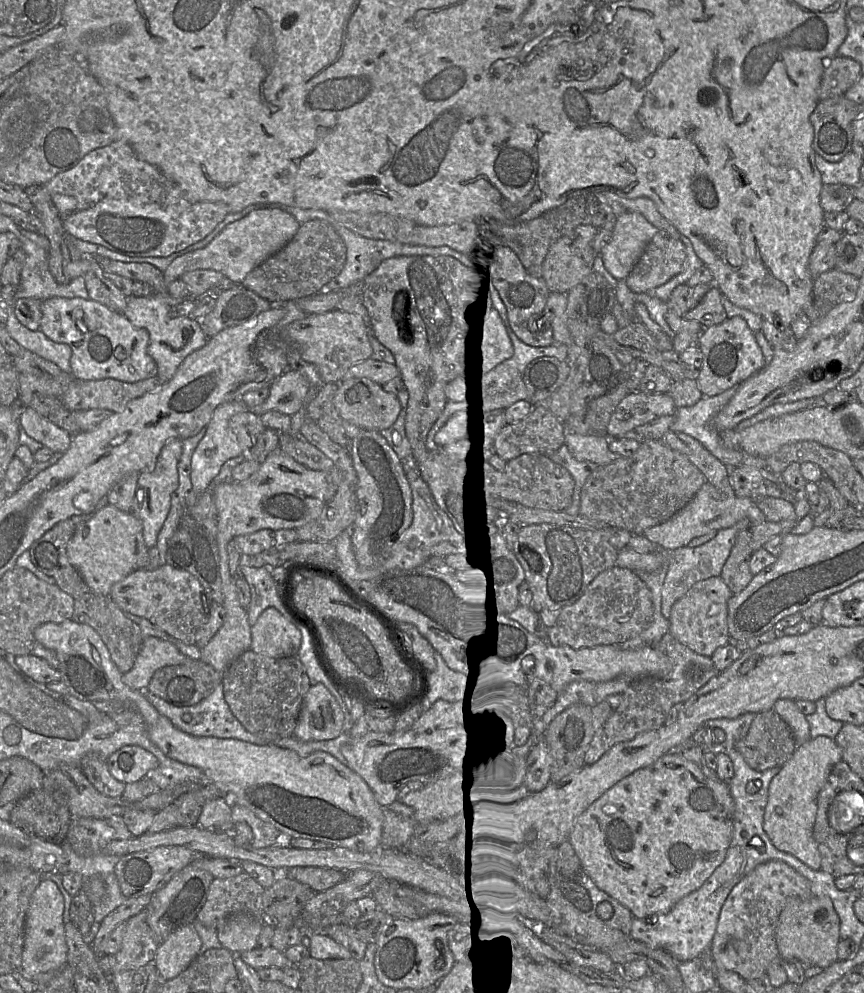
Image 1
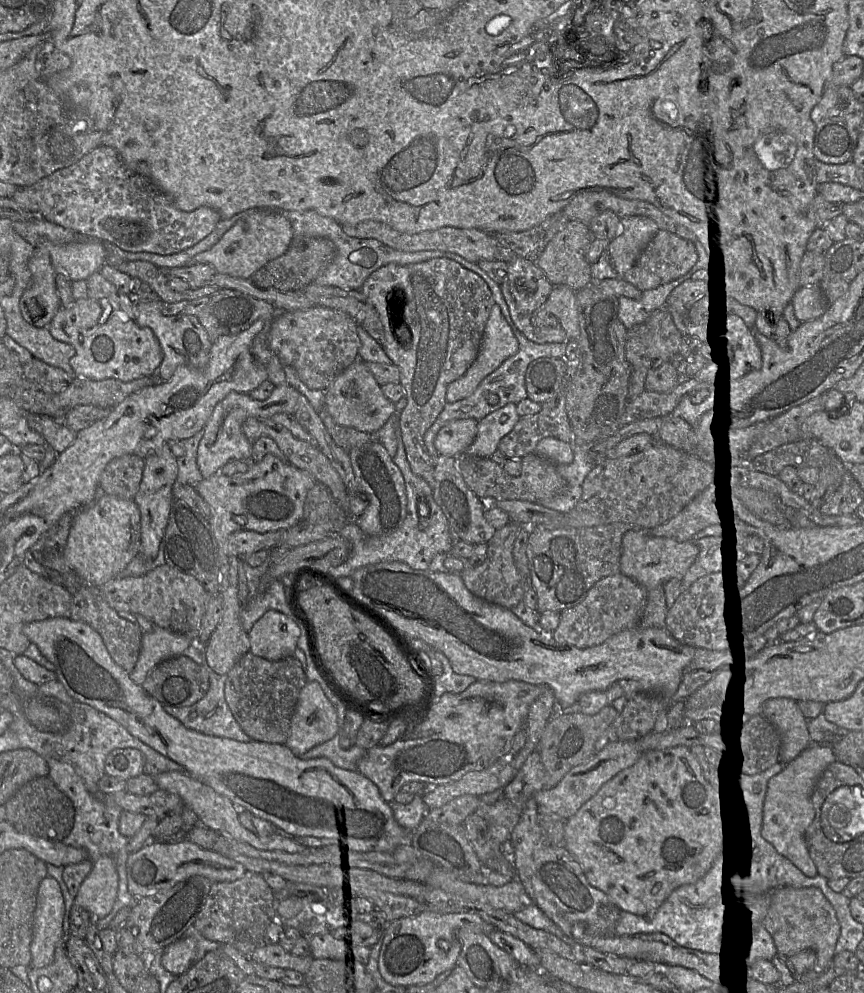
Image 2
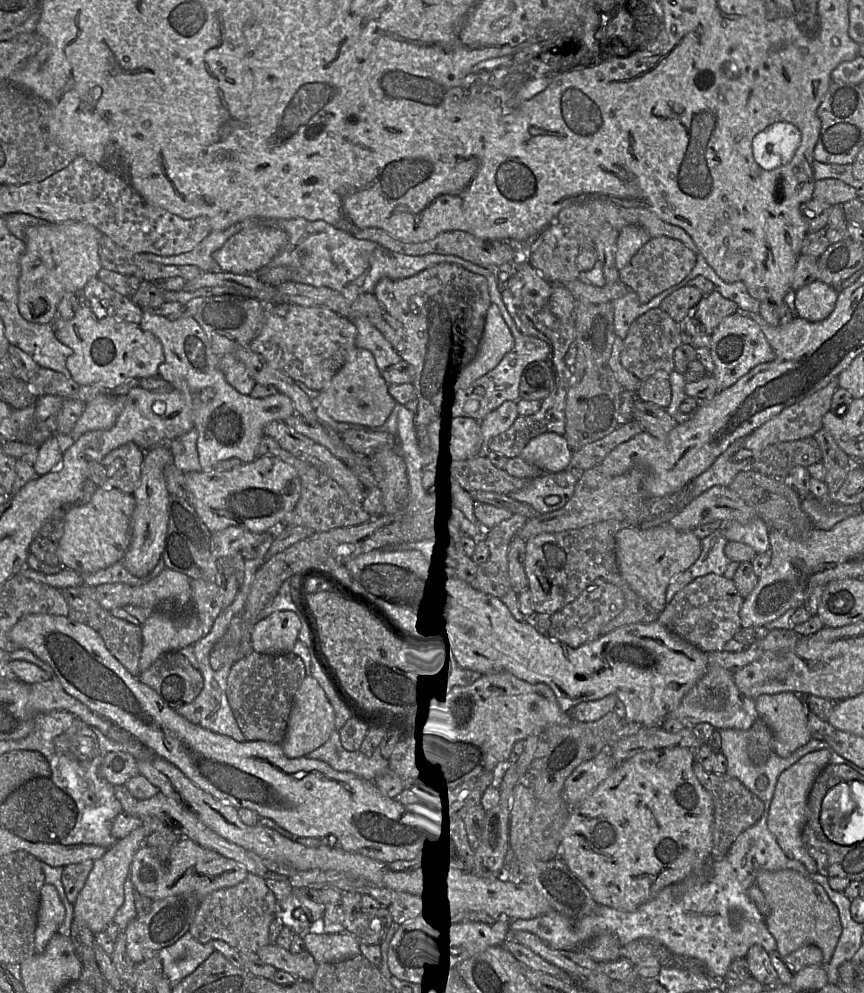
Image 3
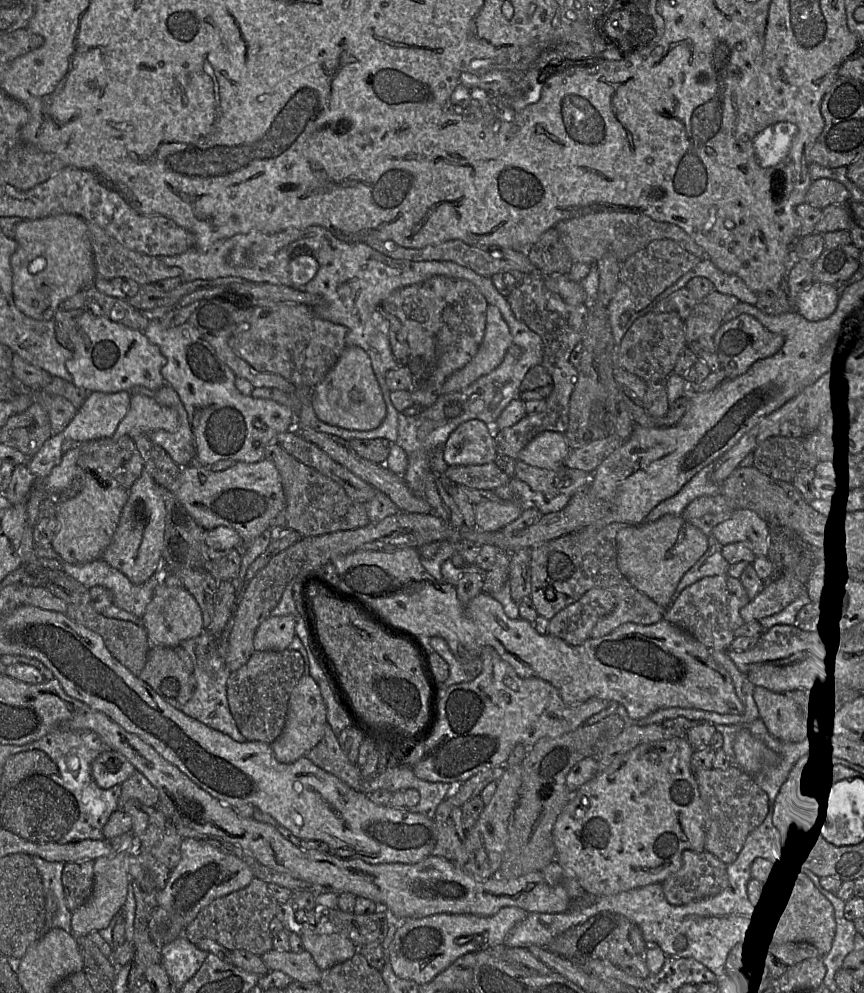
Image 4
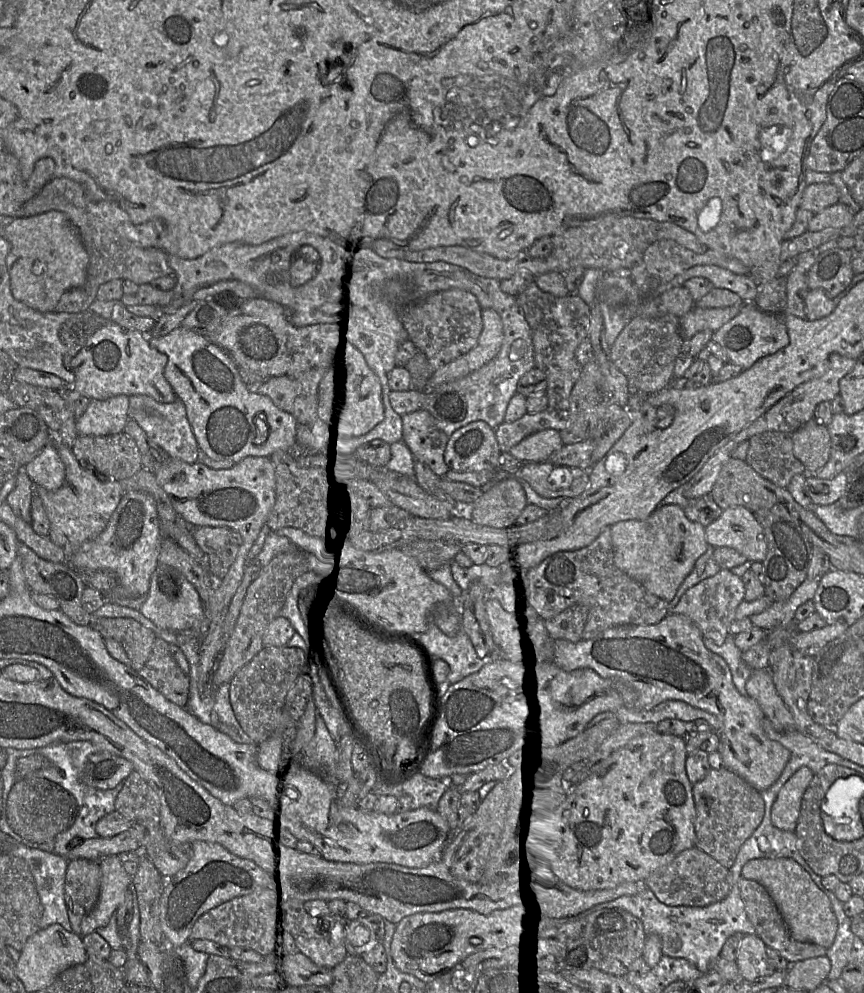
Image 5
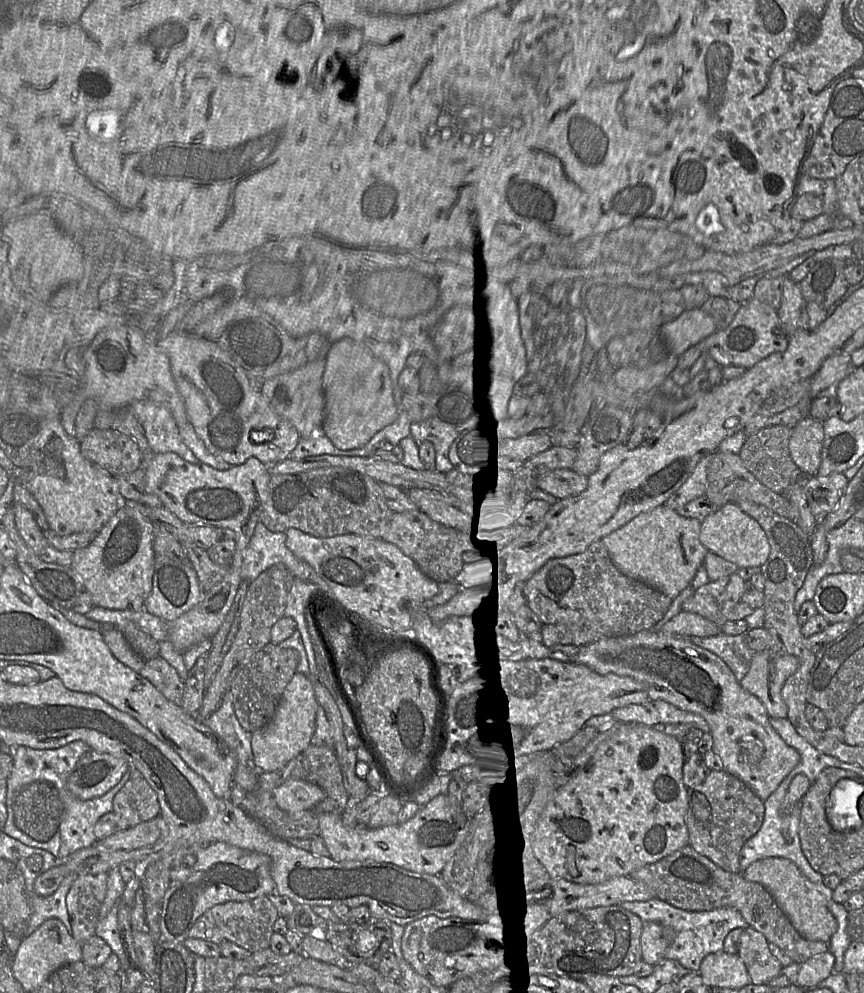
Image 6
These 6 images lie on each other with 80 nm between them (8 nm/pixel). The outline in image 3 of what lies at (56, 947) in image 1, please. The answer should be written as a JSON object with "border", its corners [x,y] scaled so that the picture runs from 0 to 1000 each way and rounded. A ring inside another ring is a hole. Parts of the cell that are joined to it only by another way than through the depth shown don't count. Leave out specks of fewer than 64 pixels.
{"border":[[[52,889],[47,895],[47,910],[41,939],[41,961],[47,961],[75,924],[75,914],[66,895]]]}

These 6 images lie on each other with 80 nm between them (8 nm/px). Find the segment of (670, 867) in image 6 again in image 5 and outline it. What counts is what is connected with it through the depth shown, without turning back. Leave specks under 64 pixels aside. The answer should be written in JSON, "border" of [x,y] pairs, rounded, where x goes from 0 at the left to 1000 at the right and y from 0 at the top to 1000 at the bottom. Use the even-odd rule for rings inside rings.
{"border":[[[807,853],[789,857],[774,870],[756,877],[744,889],[773,912],[816,913],[837,906],[845,898],[844,876]],[[858,885],[855,893],[865,923],[874,935],[875,941],[883,947],[889,955],[898,957],[914,971],[956,962],[956,955],[941,950],[926,949],[916,944],[912,934],[897,908],[882,891],[873,886]]]}

